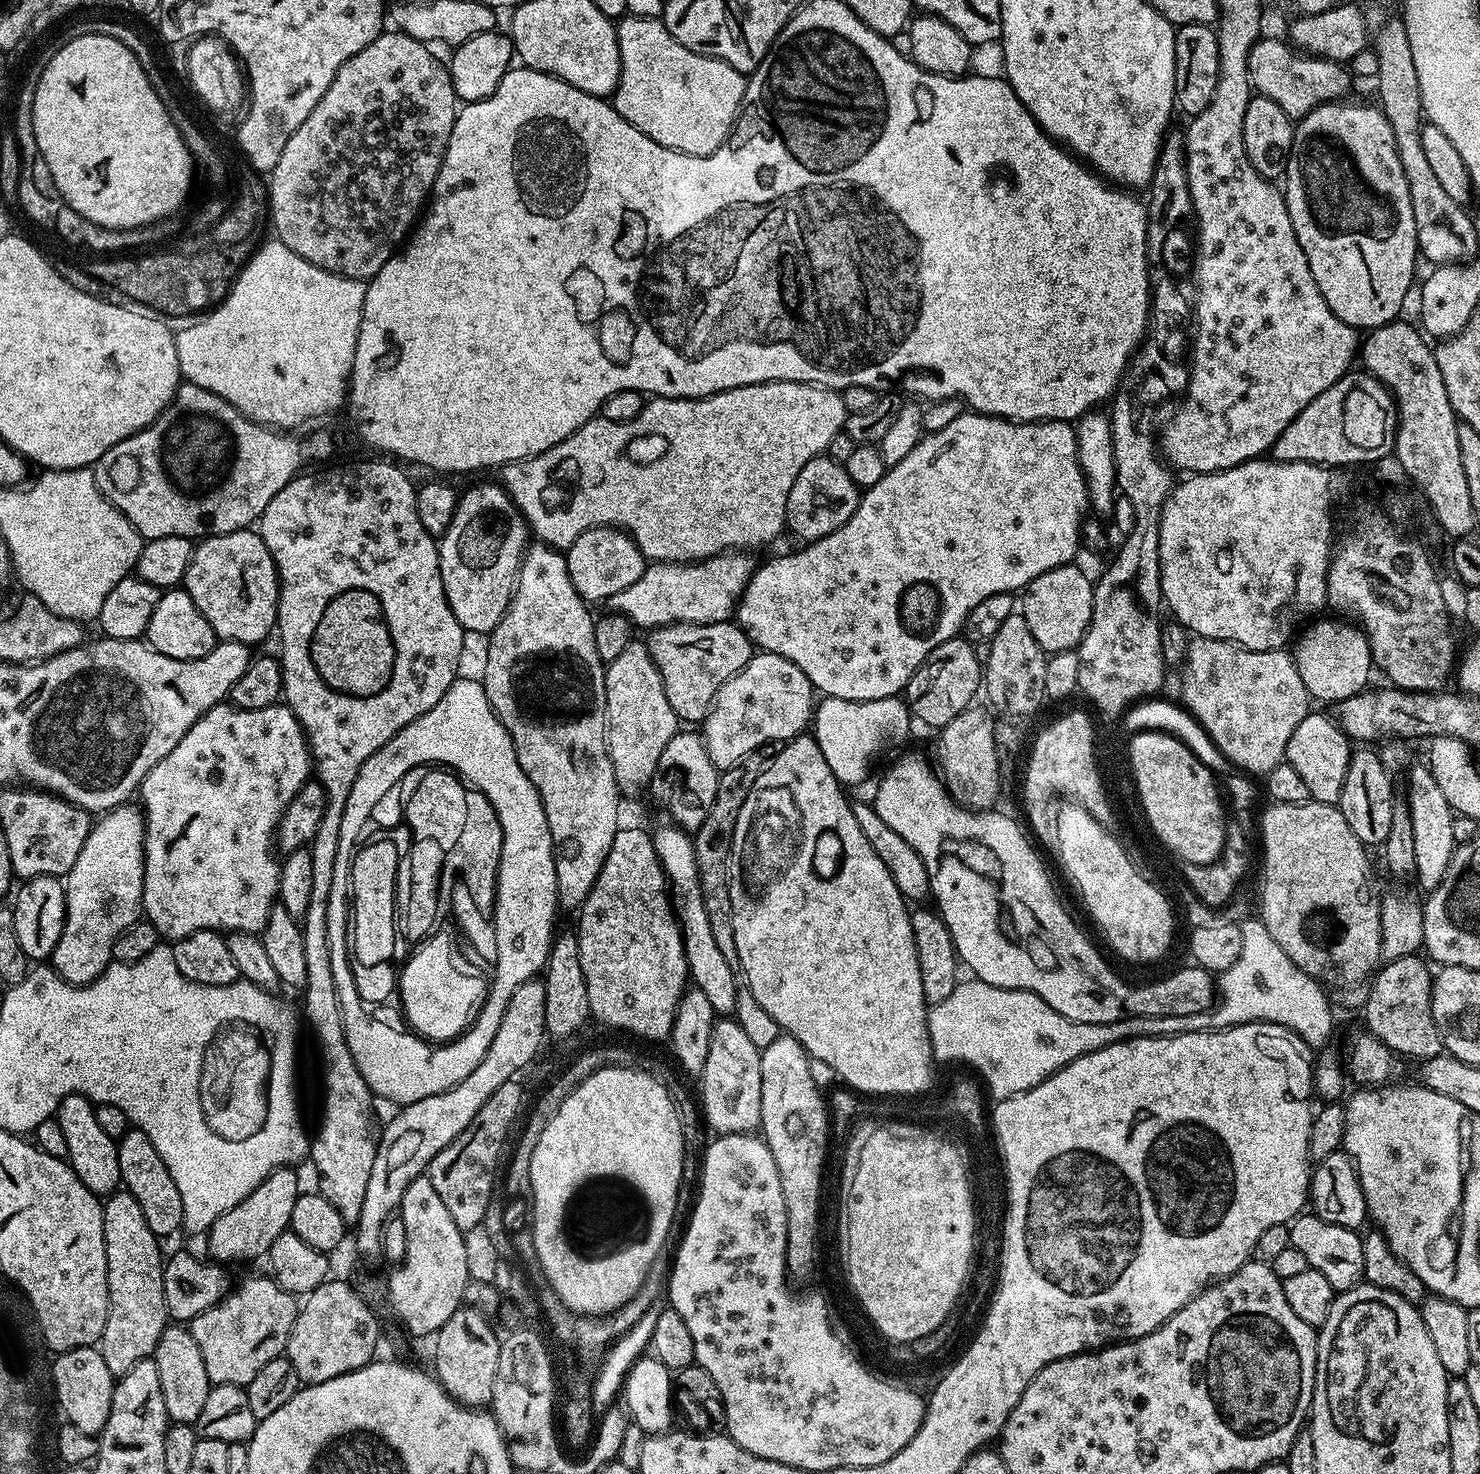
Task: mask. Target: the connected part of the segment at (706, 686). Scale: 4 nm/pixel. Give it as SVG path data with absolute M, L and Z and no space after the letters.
M739 623L723 624L669 624L666 628L651 629L646 643L652 660L662 674L662 686L666 686L666 698L670 698L670 706L674 706L677 721L689 720L689 725L699 725L707 717L712 708L718 690L728 679L734 678L754 655L754 641Z

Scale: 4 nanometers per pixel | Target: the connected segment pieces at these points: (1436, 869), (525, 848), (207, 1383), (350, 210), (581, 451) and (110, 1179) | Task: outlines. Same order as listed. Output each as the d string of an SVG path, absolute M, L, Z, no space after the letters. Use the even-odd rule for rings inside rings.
M1423 763L1414 765L1408 772L1406 801L1414 830L1414 857L1417 863L1415 879L1420 880L1425 893L1433 892L1442 882L1450 866L1450 858L1458 847L1454 842L1452 829L1454 813L1446 802L1446 797L1442 795L1438 782L1434 782L1434 774Z
M457 678L457 680L456 680L456 681L454 681L454 683L452 683L452 685L451 685L451 686L450 686L450 690L446 690L446 694L442 694L442 698L438 698L438 702L437 702L437 703L436 703L436 704L435 704L435 706L433 706L433 707L432 707L432 708L431 708L431 709L430 709L430 710L426 710L426 714L422 714L422 715L421 715L421 716L420 716L420 717L418 717L418 718L417 718L417 719L416 719L416 720L415 720L415 721L414 721L414 722L410 722L410 723L409 723L409 724L408 724L408 725L406 725L406 727L405 727L405 728L403 728L403 730L401 730L401 731L400 731L400 732L396 732L396 733L395 733L395 734L394 734L394 738L390 738L390 742L386 742L386 746L382 746L382 748L381 748L381 749L378 749L378 751L377 751L377 752L376 752L376 753L374 753L374 754L372 754L372 755L370 755L370 756L369 756L369 757L368 757L368 758L366 758L366 760L365 760L365 762L364 762L364 764L363 764L363 765L361 765L361 767L360 767L360 768L359 768L359 769L358 769L358 771L357 771L357 778L356 778L356 781L355 781L355 782L354 782L354 784L353 784L353 788L352 788L352 789L351 789L351 790L350 790L350 794L349 794L349 800L348 800L348 801L347 801L347 802L346 802L346 806L345 806L345 813L344 813L344 814L342 814L342 826L341 826L341 834L340 834L340 841L339 841L339 842L338 842L338 850L337 850L337 860L336 860L336 861L335 861L335 862L334 862L334 872L333 872L333 884L332 884L332 885L331 885L331 886L330 886L330 892L329 892L329 902L328 902L328 942L329 942L329 952L330 952L330 966L332 966L332 967L333 967L333 978L334 978L334 986L335 986L335 987L336 987L336 993L337 993L337 994L338 994L338 998L339 998L339 999L340 999L340 1017L341 1017L341 1018L343 1018L343 1019L344 1019L344 1033L345 1033L345 1034L346 1034L346 1042L347 1042L347 1043L348 1043L348 1045L349 1045L349 1046L350 1046L350 1054L351 1054L351 1055L352 1055L352 1057L353 1057L353 1058L354 1058L354 1062L355 1062L355 1063L356 1063L356 1065L357 1065L357 1066L358 1066L358 1070L359 1070L359 1071L360 1071L360 1073L361 1073L361 1074L362 1074L362 1078L363 1078L363 1079L364 1079L364 1080L365 1080L365 1082L367 1082L367 1084L368 1084L368 1086L369 1086L369 1088L371 1088L371 1089L372 1089L372 1091L373 1091L373 1093L375 1093L375 1095L376 1095L376 1096L377 1096L377 1097L380 1097L380 1096L385 1096L385 1098L386 1098L386 1099L388 1099L388 1100L393 1100L393 1102L394 1102L394 1103L396 1103L396 1106L403 1106L403 1105L405 1105L405 1104L413 1104L413 1103L414 1103L414 1102L418 1102L418 1101L419 1101L419 1100L421 1100L421 1099L422 1099L422 1098L430 1098L430 1097L431 1097L431 1096L437 1096L437 1095L438 1095L438 1093L439 1093L439 1092L445 1092L445 1090L447 1090L447 1088L453 1088L453 1087L454 1087L454 1086L455 1086L455 1084L457 1084L457 1083L458 1083L458 1082L462 1082L462 1078L466 1078L466 1077L467 1077L467 1076L468 1076L468 1075L470 1075L470 1074L471 1074L471 1073L472 1073L472 1072L473 1072L473 1071L474 1071L474 1069L475 1069L475 1068L476 1068L476 1067L477 1067L477 1066L478 1066L478 1062L482 1062L482 1058L483 1058L483 1057L484 1057L484 1055L485 1055L485 1054L486 1054L486 1050L490 1050L490 1042L494 1042L494 1034L498 1034L498 1026L499 1026L499 1025L500 1025L500 1023L501 1023L501 1022L502 1022L502 1014L506 1014L506 1006L507 1006L507 1005L508 1005L508 1003L509 1003L509 1002L510 1002L510 998L511 998L511 997L512 997L512 995L513 995L513 994L514 994L514 990L518 990L518 988L519 988L519 987L520 987L520 986L522 986L522 985L523 985L523 984L525 984L525 983L526 983L526 981L528 981L528 980L530 980L530 979L533 979L533 977L535 977L535 976L536 976L536 975L537 975L537 973L539 973L539 972L540 972L540 971L541 971L541 969L543 969L543 968L544 968L544 967L545 967L545 964L546 964L546 961L547 961L547 958L548 958L548 950L549 950L549 947L550 947L550 945L551 945L551 943L552 943L552 941L553 941L553 939L554 939L554 931L553 931L553 932L552 932L552 919L554 919L554 918L555 918L555 916L556 916L556 912L557 912L557 913L558 913L558 901L557 901L557 899L556 899L556 857L555 857L555 856L553 856L553 854L552 854L552 839L551 839L551 838L550 838L550 834L549 834L549 833L548 833L548 823L547 823L547 822L546 822L546 814L545 814L545 813L544 813L544 807L543 807L543 806L542 806L542 802L541 802L541 801L540 801L540 795L539 795L539 794L538 794L538 790L537 790L537 789L536 789L536 788L535 788L535 786L533 786L533 784L532 784L532 783L531 783L531 782L530 782L530 778L529 778L529 777L528 777L528 775L526 775L526 774L525 774L525 773L524 773L524 771L523 771L523 770L522 770L522 766L521 766L521 765L520 765L520 763L518 763L518 762L517 762L517 760L516 760L516 751L515 751L515 750L514 750L514 746L513 746L513 745L512 745L512 739L511 739L511 738L510 738L510 734L509 734L509 733L508 733L508 731L507 731L507 730L506 730L506 729L504 729L504 727L503 727L503 726L502 726L502 722L501 722L501 721L500 721L500 719L499 719L499 718L497 718L497 717L496 717L496 712L495 712L495 711L494 711L494 710L493 710L493 709L492 709L492 707L491 707L491 706L490 706L490 702L489 702L489 701L488 701L488 699L487 699L487 698L486 698L486 690L485 690L485 689L484 689L484 685L483 685L483 683L481 683L481 681L480 681L480 680L479 680L479 679L476 679L476 680L472 680L472 679L473 679L473 678ZM419 764L426 764L426 765L422 765L422 766L443 766L443 767L444 767L444 768L445 768L445 769L448 769L448 770L455 770L455 771L457 771L457 772L459 772L459 773L460 773L460 775L461 775L461 776L462 776L462 777L463 777L463 778L464 778L464 779L465 779L465 780L466 780L466 781L467 781L467 783L468 783L468 784L469 784L469 785L471 785L471 787L472 787L472 788L473 788L473 789L474 789L474 787L476 787L476 788L477 788L477 790L478 790L478 791L480 791L480 792L481 792L481 794L482 794L482 795L484 795L484 796L485 796L485 798L486 798L486 799L488 799L488 800L489 800L489 802L490 802L490 803L492 803L492 808L493 808L493 810L494 810L494 811L496 811L496 820L497 820L497 822L498 822L498 823L500 823L500 832L501 832L501 834L499 834L499 835L500 835L500 837L499 837L499 840L498 840L498 841L500 841L500 843L501 843L501 844L502 844L502 845L503 845L503 847L504 847L504 853L505 853L505 854L506 854L506 858L505 858L505 860L504 860L504 864L501 864L501 863L500 863L500 866L499 866L499 873L498 873L498 890L497 890L497 892L498 892L498 906L497 906L497 907L496 907L496 922L495 922L495 924L493 924L493 925L492 925L492 927L490 927L490 928L491 928L491 931L492 931L492 932L493 932L493 933L494 933L494 934L496 934L496 952L497 952L497 954L498 954L498 955L500 955L500 956L499 956L499 958L498 958L498 962L499 962L499 964L498 964L498 966L499 966L499 968L500 968L500 972L496 972L496 973L494 973L494 974L493 974L493 976L490 976L490 994L491 994L491 990L492 990L492 996L490 996L490 994L488 994L488 995L485 995L485 996L484 996L484 997L483 997L483 1000L482 1000L482 1003L481 1003L481 1004L480 1004L480 1005L479 1005L479 1008L478 1008L478 1011L477 1011L477 1012L476 1012L476 1013L475 1013L475 1016L474 1016L474 1019L473 1019L473 1020L472 1020L472 1021L471 1021L471 1023L469 1023L469 1024L468 1024L468 1025L467 1025L467 1027L465 1027L465 1028L464 1028L464 1030L465 1030L465 1032L463 1032L463 1031L461 1031L461 1032L460 1032L460 1033L459 1033L459 1035L457 1035L457 1037L456 1037L456 1039L454 1039L454 1040L450 1040L450 1041L447 1041L447 1042L444 1042L444 1043L441 1043L441 1044L440 1044L440 1045L439 1045L439 1046L433 1046L433 1045L432 1045L432 1044L431 1044L431 1043L429 1043L429 1041L427 1041L427 1040L425 1040L425 1039L423 1039L423 1038L421 1038L421 1037L419 1037L419 1036L417 1036L417 1035L415 1035L415 1034L413 1034L413 1033L412 1033L412 1032L411 1032L411 1031L408 1031L408 1030L403 1030L403 1031L404 1031L404 1032L399 1032L399 1030L398 1030L398 1029L396 1029L396 1028L391 1028L391 1023L388 1023L388 1022L386 1022L386 1021L389 1021L389 1020L391 1020L391 1018L396 1018L396 1017L397 1017L397 1019L399 1019L399 1018L400 1018L400 1017L401 1017L401 1014L402 1014L402 1013L403 1013L403 1011L404 1011L404 1003L403 1003L403 1002L402 1002L402 998L401 998L401 997L400 997L400 996L399 996L399 994L390 994L390 1004L388 1004L388 1006L380 1006L380 1004L378 1004L378 1002L374 1002L374 1001L373 1001L373 1000L370 1000L370 998L366 998L366 996L362 996L362 998L357 998L357 996L356 996L356 991L355 991L355 990L350 990L350 978L349 978L349 977L348 977L348 971L347 971L347 964L344 964L344 948L343 948L343 941L342 941L342 939L341 939L341 936L343 936L343 932L344 932L344 905L343 905L343 901L342 901L342 887L343 887L343 880L344 880L344 876L346 876L346 877L348 877L348 873L349 873L349 871L350 871L350 862L351 862L351 861L352 861L352 858L353 858L353 855L354 855L354 849L355 849L355 848L356 848L356 847L357 847L357 844L358 844L358 841L357 841L357 842L356 842L356 839L358 839L358 838L359 838L359 836L360 836L360 831L362 831L362 830L363 830L363 828L364 828L364 823L365 823L365 824L366 824L366 825L367 825L367 824L368 824L368 823L369 823L369 821L371 821L371 811L372 811L372 809L373 809L373 808L374 808L374 806L375 806L375 805L377 805L377 804L378 804L378 802L381 802L381 800L382 800L382 798L383 798L383 796L384 796L384 795L385 795L385 794L386 794L386 792L387 792L387 791L389 791L389 790L390 790L390 788L391 788L391 787L394 787L394 786L397 786L397 785L399 785L399 784L400 784L400 783L401 783L401 781L400 781L400 779L402 779L402 778L403 778L403 776L404 776L404 775L406 775L406 774L407 774L407 772L408 772L408 771L410 771L410 770L411 770L411 768L416 768L416 767L418 767L418 766L419 766ZM364 1007L372 1007L372 1009L373 1009L373 1010L374 1010L374 1014L375 1014L375 1015L376 1015L376 1019L381 1019L381 1020L383 1020L383 1021L384 1021L384 1022L386 1022L386 1023L384 1023L384 1024L372 1024L372 1020L364 1020Z
M184 1326L165 1328L156 1343L154 1359L158 1366L158 1382L162 1382L162 1402L166 1402L169 1421L172 1424L195 1425L198 1414L202 1414L202 1406L206 1406L206 1394L210 1394L213 1382L206 1374L202 1350L198 1350L198 1342L194 1342L191 1331Z
M399 30L381 32L378 38L374 38L374 42L370 42L370 46L366 46L358 54L351 56L340 67L338 74L334 74L334 82L330 82L326 94L322 94L318 106L314 106L314 110L310 110L306 122L302 122L302 126L298 126L298 130L294 130L294 134L290 134L290 138L282 150L282 158L278 158L278 166L274 166L274 170L266 180L268 206L272 224L276 227L275 235L287 248L294 250L294 254L306 258L306 262L319 268L325 268L327 272L333 272L339 276L349 276L355 280L367 282L374 274L378 274L378 270L382 270L385 262L405 243L406 237L413 231L414 225L429 199L432 186L436 183L436 175L440 164L444 161L444 151L450 142L450 134L454 130L458 111L456 91L448 69L442 60L440 64L439 58L431 50L433 51L425 41L410 38L405 32Z
M775 380L765 384L731 388L713 396L703 396L700 400L679 400L662 396L649 399L638 414L638 418L630 422L610 422L603 418L587 420L574 434L570 434L550 450L537 456L530 456L527 460L518 460L515 464L503 465L499 469L498 480L516 503L516 507L523 512L535 539L550 548L566 550L588 528L619 526L631 535L645 561L666 564L699 562L709 560L712 556L722 556L726 552L760 548L763 544L770 543L780 531L783 533L786 528L784 503L790 494L790 486L794 486L794 478L798 478L806 462L827 453L830 442L842 431L845 419L846 411L839 391L822 388L818 384L799 384L793 380Z
M66 1096L60 1101L54 1113L54 1119L60 1124L65 1135L67 1161L76 1172L76 1177L91 1190L93 1194L104 1198L121 1187L120 1167L118 1166L117 1141L100 1125L96 1117L97 1109L93 1101L86 1096Z

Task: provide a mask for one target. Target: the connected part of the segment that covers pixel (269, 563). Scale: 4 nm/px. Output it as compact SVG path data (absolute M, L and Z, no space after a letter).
M241 530L223 532L221 536L205 536L192 549L190 566L182 581L183 591L190 594L194 606L210 622L220 640L233 640L239 644L256 646L259 640L273 635L276 626L276 603L280 600L280 578L276 574L276 563L262 542L259 531Z

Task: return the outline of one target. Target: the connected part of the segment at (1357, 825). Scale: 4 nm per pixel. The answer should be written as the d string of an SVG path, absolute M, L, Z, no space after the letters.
M1360 746L1355 749L1350 758L1350 766L1346 770L1346 780L1343 782L1340 795L1340 813L1346 818L1346 824L1353 830L1355 836L1367 847L1385 845L1392 826L1392 810L1396 793L1388 774L1381 753L1371 752L1371 747Z

